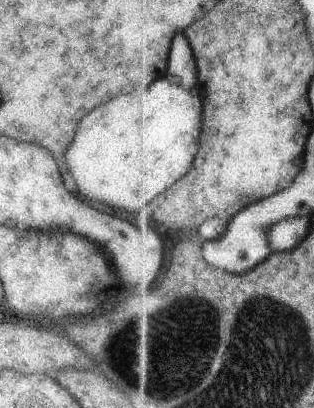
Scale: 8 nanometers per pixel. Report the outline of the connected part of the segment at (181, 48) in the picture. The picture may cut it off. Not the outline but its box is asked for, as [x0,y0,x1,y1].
[166,30,198,88]

